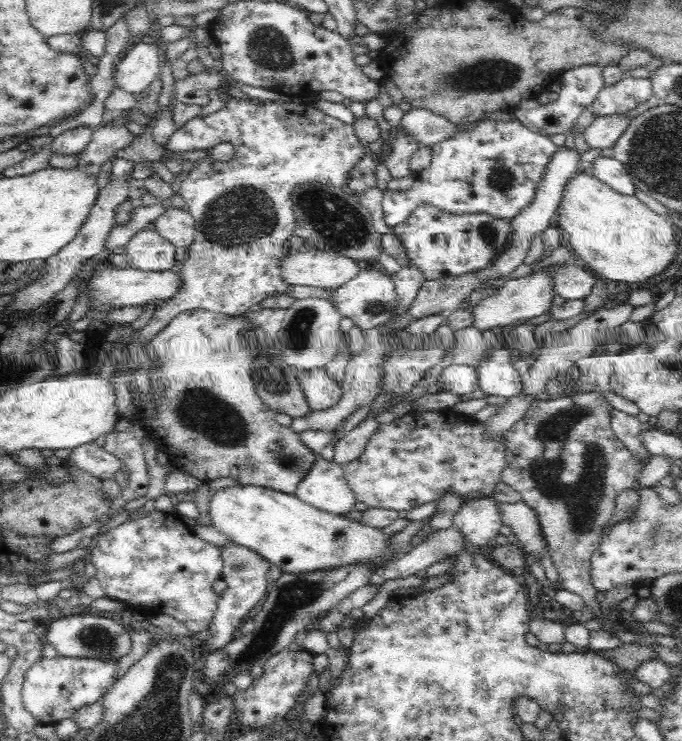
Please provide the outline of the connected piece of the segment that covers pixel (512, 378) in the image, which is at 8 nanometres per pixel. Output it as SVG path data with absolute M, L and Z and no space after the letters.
M490 359L478 362L476 377L478 388L490 396L512 398L522 394L522 377L512 362L498 363Z

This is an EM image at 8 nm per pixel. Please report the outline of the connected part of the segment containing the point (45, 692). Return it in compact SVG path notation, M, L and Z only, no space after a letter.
M41 657L26 671L21 699L25 709L37 720L37 724L54 725L72 717L79 708L94 704L116 682L118 660L99 658Z

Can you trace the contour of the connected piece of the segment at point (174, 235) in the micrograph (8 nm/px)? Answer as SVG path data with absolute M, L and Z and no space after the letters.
M166 208L154 222L155 230L176 247L186 248L195 236L195 222L186 208Z

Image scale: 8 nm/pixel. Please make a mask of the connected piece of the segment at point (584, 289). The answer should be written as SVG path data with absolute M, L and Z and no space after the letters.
M572 261L558 264L552 272L554 279L555 295L565 300L582 300L591 294L595 279L591 273L580 266L574 265Z

